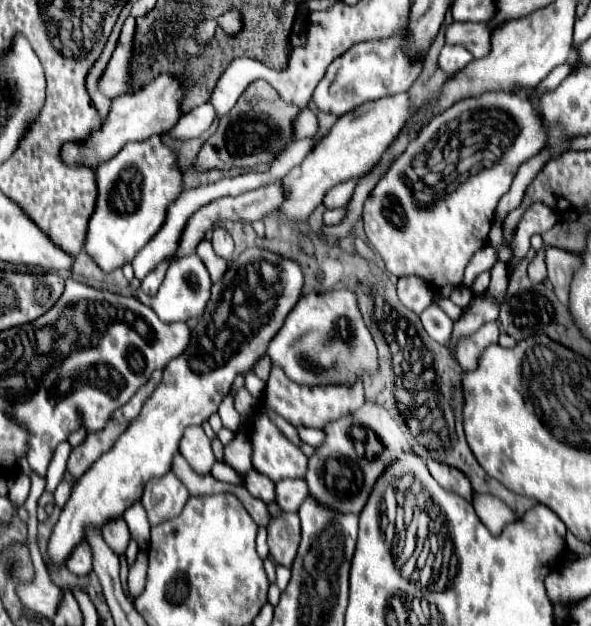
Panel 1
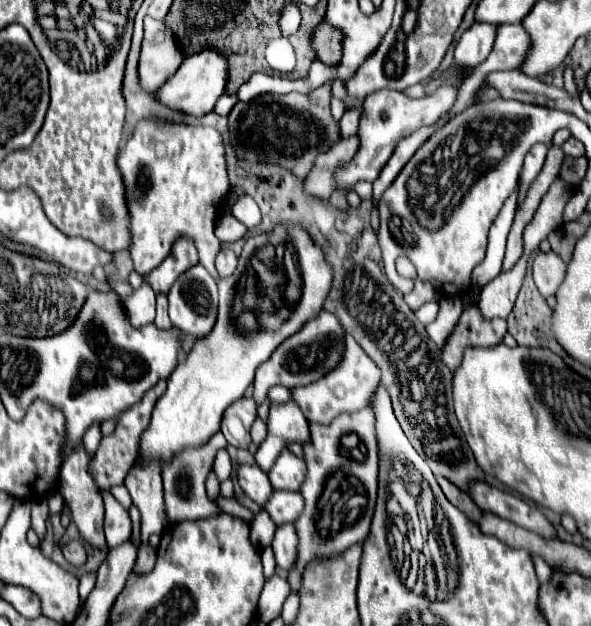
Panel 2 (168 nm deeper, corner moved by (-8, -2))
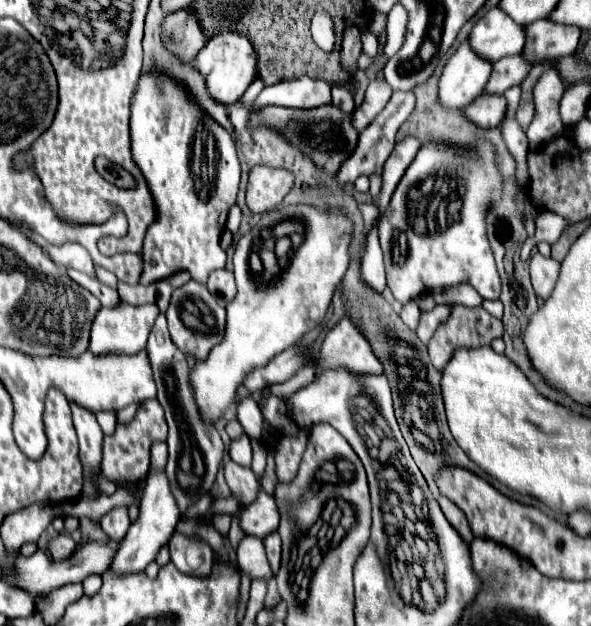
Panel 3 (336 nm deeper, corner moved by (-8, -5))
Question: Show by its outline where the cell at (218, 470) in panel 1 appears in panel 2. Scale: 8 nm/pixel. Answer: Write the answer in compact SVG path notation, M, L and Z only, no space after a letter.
M221 449L221 451L217 453L217 457L215 457L215 465L213 465L213 471L215 471L219 483L223 483L225 479L229 479L229 475L231 475L231 459L229 459L229 455L227 455L225 449Z

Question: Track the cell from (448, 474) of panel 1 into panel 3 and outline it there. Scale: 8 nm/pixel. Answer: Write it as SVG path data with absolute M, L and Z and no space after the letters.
M439 496L437 500L439 500L439 506L441 506L443 514L445 514L447 520L459 530L459 534L463 536L463 540L469 542L471 538L475 538L473 532L471 532L471 528L469 528L469 522L467 522L467 516L463 514L463 510L461 510L455 502L451 502L447 496Z

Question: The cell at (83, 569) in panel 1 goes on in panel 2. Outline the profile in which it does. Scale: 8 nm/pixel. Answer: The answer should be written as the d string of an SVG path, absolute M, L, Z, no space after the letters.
M69 541L67 545L63 545L61 551L63 551L65 559L67 559L71 565L77 565L77 567L83 565L85 559L87 559L87 553L85 553L81 541Z

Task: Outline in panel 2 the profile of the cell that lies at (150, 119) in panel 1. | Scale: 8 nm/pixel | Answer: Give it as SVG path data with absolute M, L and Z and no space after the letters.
M207 47L199 53L189 55L183 65L177 69L177 73L157 91L157 97L161 103L165 103L171 109L179 109L187 115L201 117L215 109L217 99L225 93L225 85L229 81L229 59L223 51L217 47Z

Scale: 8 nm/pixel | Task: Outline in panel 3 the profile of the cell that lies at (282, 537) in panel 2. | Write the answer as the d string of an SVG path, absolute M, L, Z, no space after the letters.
M273 532L263 542L265 542L265 550L267 550L267 558L269 558L271 570L275 574L279 570L279 562L281 562L281 536L277 532Z

